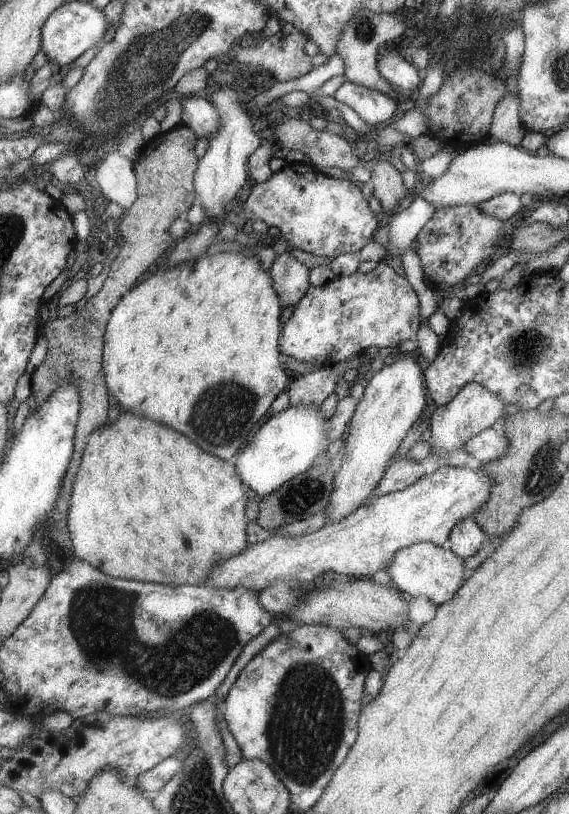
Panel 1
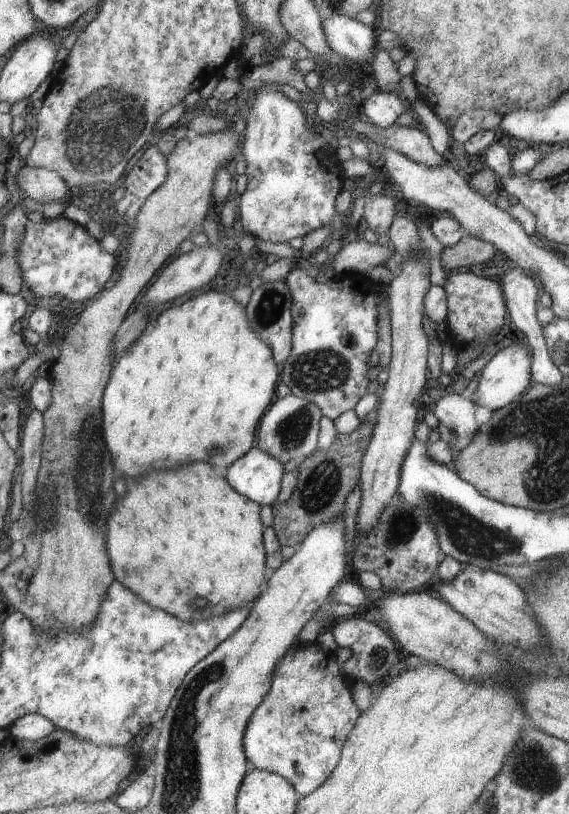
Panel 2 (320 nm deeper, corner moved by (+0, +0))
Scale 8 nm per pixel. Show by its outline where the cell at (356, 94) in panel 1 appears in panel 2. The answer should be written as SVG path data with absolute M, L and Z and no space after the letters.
M377 90L362 104L361 114L367 121L380 127L390 127L403 112L410 109L403 97Z

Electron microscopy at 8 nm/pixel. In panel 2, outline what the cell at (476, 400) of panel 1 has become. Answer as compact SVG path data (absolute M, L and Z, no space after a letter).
M516 340L493 354L480 370L477 390L471 395L474 404L495 410L519 397L530 385L531 358L529 351L528 345Z

